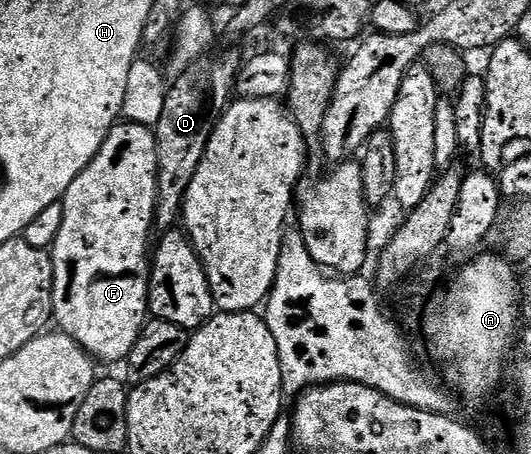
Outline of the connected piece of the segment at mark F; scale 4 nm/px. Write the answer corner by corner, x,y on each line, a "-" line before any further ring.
117,123
106,135
102,147
94,155
94,159
82,170
70,183
70,187
64,193
62,204
62,225
58,227
58,237
54,239
50,250
52,258
52,312
51,316
61,330
73,337
83,347
84,352
91,355
97,362
116,361
123,362
124,357
138,343
138,335
144,329
149,320
148,311
148,283
150,280
150,241
148,245
148,232
153,232
156,219
156,172
158,171
158,151
156,150
156,135
149,126
134,125
131,123

